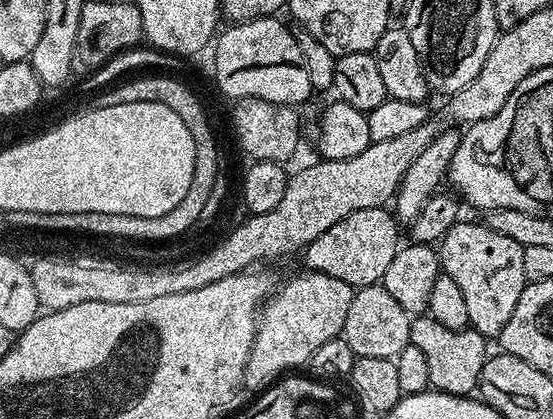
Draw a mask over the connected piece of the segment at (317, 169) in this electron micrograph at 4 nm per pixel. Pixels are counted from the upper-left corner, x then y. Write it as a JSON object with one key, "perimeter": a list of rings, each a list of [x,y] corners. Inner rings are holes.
{"perimeter":[[[427,120],[422,123],[422,127],[414,127],[414,131],[406,131],[403,135],[397,135],[395,139],[373,141],[371,145],[366,147],[366,151],[354,155],[354,159],[334,159],[333,161],[316,159],[313,165],[308,165],[305,169],[298,170],[297,173],[293,172],[286,183],[286,191],[282,195],[282,200],[278,202],[278,207],[274,207],[274,211],[270,211],[269,213],[253,213],[245,216],[245,221],[242,222],[225,241],[218,242],[209,253],[202,254],[197,261],[192,261],[189,265],[176,265],[173,269],[143,269],[140,265],[107,265],[104,261],[98,262],[97,265],[91,265],[88,261],[67,261],[64,257],[40,257],[36,262],[31,262],[30,265],[32,278],[34,279],[34,291],[38,291],[38,299],[40,300],[41,306],[48,311],[65,309],[78,303],[142,303],[146,299],[158,299],[161,295],[178,295],[182,291],[198,291],[198,287],[206,287],[206,283],[218,283],[218,279],[226,279],[226,275],[234,275],[235,273],[240,273],[243,269],[252,269],[261,263],[268,263],[264,261],[276,261],[279,257],[290,256],[291,253],[296,253],[296,255],[303,254],[308,245],[314,243],[314,239],[318,239],[318,235],[322,235],[322,231],[334,227],[334,223],[346,219],[346,215],[354,215],[354,211],[366,211],[367,209],[378,209],[387,206],[389,202],[395,198],[396,189],[400,185],[400,180],[404,178],[408,169],[415,166],[418,155],[422,155],[426,143],[430,143],[430,139],[434,135],[432,124],[433,122],[431,120]]]}

